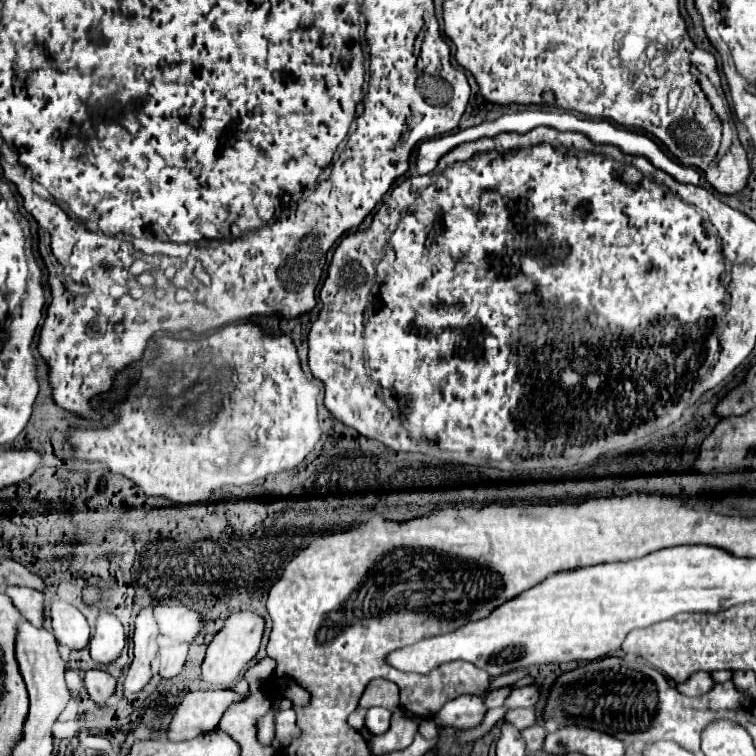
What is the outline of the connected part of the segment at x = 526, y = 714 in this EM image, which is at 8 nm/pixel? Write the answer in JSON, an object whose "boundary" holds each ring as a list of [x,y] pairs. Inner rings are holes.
{"boundary":[[[516,708],[516,710],[510,710],[506,714],[506,720],[510,724],[514,724],[518,730],[524,730],[528,726],[534,726],[536,724],[536,710],[534,708]]]}

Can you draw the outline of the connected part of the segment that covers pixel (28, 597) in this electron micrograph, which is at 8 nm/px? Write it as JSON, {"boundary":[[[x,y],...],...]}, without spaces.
{"boundary":[[[6,588],[6,596],[32,626],[44,628],[44,596],[30,588]]]}

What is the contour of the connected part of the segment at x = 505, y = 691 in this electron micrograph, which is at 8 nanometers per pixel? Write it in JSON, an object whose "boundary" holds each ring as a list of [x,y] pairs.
{"boundary":[[[504,686],[504,688],[496,688],[496,690],[488,692],[488,696],[486,696],[488,708],[498,708],[498,706],[502,706],[504,700],[506,700],[506,696],[508,696],[510,692],[512,692],[512,686]]]}

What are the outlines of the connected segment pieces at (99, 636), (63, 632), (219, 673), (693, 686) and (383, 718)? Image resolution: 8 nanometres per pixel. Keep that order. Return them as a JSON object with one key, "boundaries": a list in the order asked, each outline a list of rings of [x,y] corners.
{"boundaries":[[[[106,608],[100,610],[96,620],[96,632],[90,640],[90,656],[98,664],[114,662],[126,644],[124,628],[120,620]]],[[[56,600],[52,604],[52,634],[60,648],[74,652],[88,646],[90,640],[90,626],[86,618],[68,602]]],[[[248,610],[232,612],[226,618],[222,630],[208,644],[208,652],[206,652],[206,658],[202,664],[202,678],[218,688],[234,686],[238,682],[238,676],[250,666],[250,662],[258,654],[258,646],[260,646],[260,640],[264,634],[264,624],[266,624],[266,620],[256,612],[248,612]]],[[[694,672],[686,682],[678,684],[678,692],[684,696],[700,696],[704,692],[708,692],[708,688],[712,688],[714,680],[708,672]]],[[[370,708],[366,714],[366,728],[372,734],[384,734],[390,728],[390,716],[392,712],[386,708]]]]}

